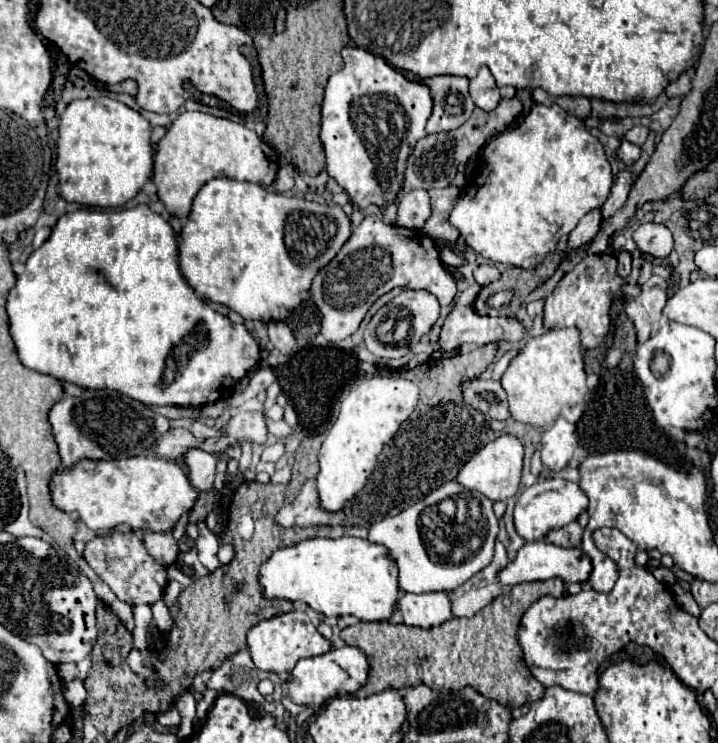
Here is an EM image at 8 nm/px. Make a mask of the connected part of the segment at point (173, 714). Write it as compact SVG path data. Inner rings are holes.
M170 707L168 711L156 713L156 721L160 721L166 727L172 727L172 725L180 725L180 715L178 715L176 707Z

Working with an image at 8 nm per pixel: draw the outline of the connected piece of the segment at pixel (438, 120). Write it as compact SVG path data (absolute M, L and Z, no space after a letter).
M436 75L430 79L422 79L422 83L430 89L434 101L434 111L426 125L428 133L450 131L470 119L474 101L468 93L470 81L466 77Z

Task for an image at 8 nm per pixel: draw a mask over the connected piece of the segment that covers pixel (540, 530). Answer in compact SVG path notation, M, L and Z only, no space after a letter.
M546 477L546 479L538 479L532 487L528 487L518 497L516 507L514 507L514 527L518 535L524 537L526 541L538 541L538 539L544 539L548 531L560 529L576 521L578 515L586 509L588 509L588 497L576 481Z

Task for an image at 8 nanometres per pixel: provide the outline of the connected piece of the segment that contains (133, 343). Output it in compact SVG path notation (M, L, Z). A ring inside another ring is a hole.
M136 205L122 211L78 209L60 217L44 245L28 257L25 271L18 275L18 281L8 295L6 309L10 317L10 335L22 365L60 381L76 383L84 389L112 389L142 401L144 405L200 407L226 399L232 395L238 379L260 361L260 347L248 329L218 315L190 289L178 267L174 229L148 205ZM86 253L98 253L98 261L86 257ZM86 265L104 265L106 271L110 271L114 277L114 291L118 291L118 297L126 307L122 325L118 325L118 307L114 307L114 333L110 333L106 341L82 341L82 337L90 337L90 333L74 333L74 321L66 317L70 305L66 305L62 293L66 293L70 277L78 277Z

